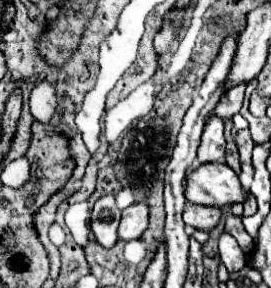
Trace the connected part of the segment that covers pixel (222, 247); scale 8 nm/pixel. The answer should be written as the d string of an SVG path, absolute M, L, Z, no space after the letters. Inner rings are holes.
M225 230L219 234L219 254L229 272L241 270L245 266L245 252L239 248L237 240Z

